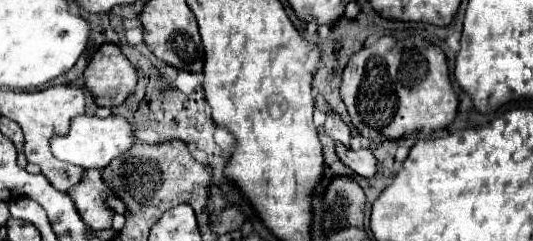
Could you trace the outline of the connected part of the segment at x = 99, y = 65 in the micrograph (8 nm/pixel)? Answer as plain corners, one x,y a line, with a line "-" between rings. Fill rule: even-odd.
103,44
85,70
85,86
97,106
119,106
137,86
137,70
117,44

